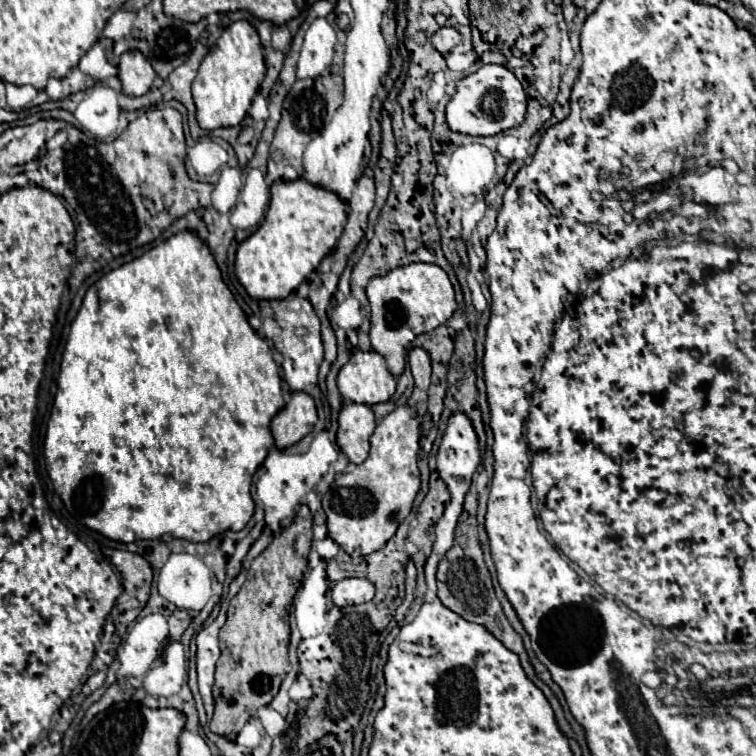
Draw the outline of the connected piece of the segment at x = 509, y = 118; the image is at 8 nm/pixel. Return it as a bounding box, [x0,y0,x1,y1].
[446,65,526,135]

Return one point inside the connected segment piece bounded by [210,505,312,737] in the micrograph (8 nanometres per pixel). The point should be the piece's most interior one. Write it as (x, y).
(253, 661)

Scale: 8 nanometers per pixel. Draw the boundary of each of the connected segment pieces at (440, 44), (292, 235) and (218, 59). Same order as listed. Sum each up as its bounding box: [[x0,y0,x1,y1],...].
[[432,27,462,53],[234,179,346,301],[192,21,266,131]]

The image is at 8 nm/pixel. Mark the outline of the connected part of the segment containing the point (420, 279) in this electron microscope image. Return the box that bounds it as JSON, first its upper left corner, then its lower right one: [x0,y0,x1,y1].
[366,263,456,377]

